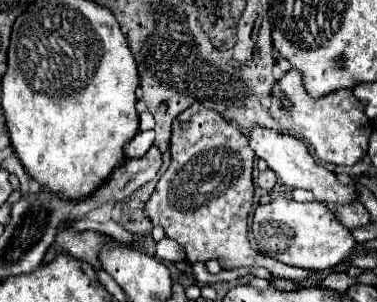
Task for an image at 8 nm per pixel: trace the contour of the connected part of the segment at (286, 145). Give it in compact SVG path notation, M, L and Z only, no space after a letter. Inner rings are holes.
M260 126L252 128L250 132L250 146L256 152L258 158L262 158L270 170L276 172L276 176L288 186L288 188L302 188L302 190L310 190L314 194L314 198L318 202L334 202L334 204L350 204L360 200L360 194L356 190L356 186L350 184L342 184L336 174L332 174L330 170L326 170L324 166L316 164L312 160L312 156L308 154L306 146L288 134L278 134L274 130L264 130Z

